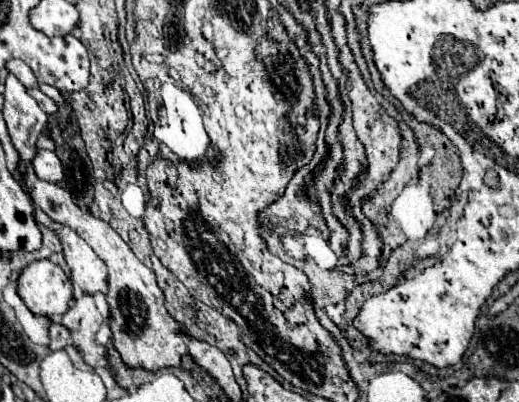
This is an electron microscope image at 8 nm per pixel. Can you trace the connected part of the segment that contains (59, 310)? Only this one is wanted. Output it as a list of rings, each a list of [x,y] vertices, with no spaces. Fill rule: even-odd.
[[[32,261],[20,271],[18,295],[34,315],[62,315],[72,301],[72,283],[52,261]]]

